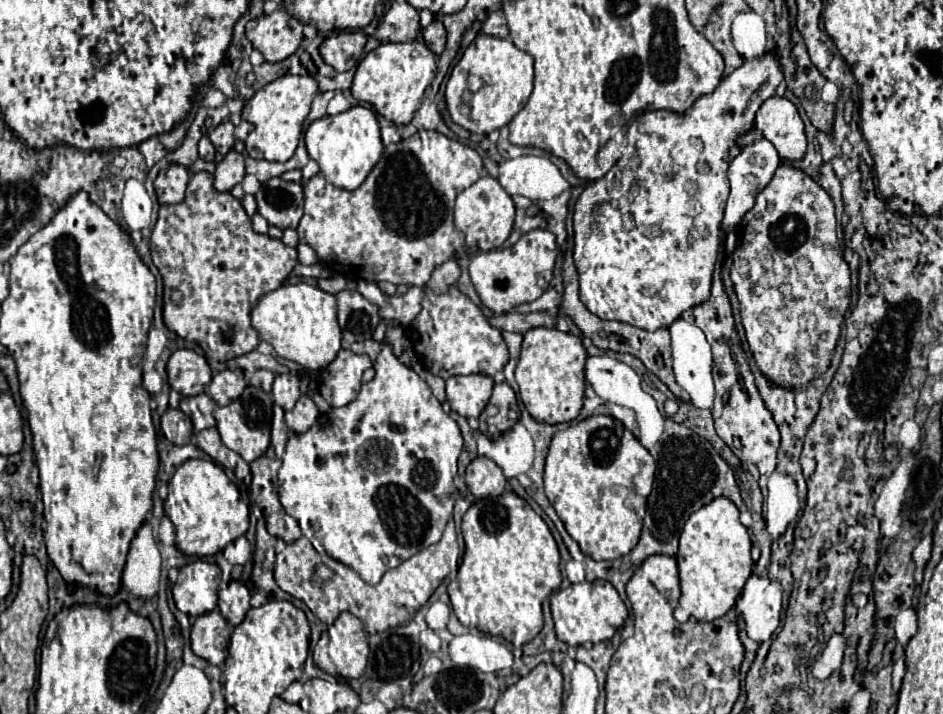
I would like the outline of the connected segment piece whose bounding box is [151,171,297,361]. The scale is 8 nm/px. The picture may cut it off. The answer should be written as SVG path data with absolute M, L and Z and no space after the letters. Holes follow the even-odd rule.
M201 171L193 173L185 199L177 205L163 205L159 209L159 219L151 233L151 255L153 263L163 277L165 291L165 309L163 321L167 329L175 331L179 337L197 343L203 353L217 361L229 361L239 355L253 351L259 345L259 333L251 327L251 309L257 301L277 289L291 273L297 263L297 251L293 247L283 245L283 241L271 239L269 235L259 235L251 227L251 219L247 217L241 201L237 201L231 193L219 193L213 187L213 175ZM171 287L181 291L181 303L173 303L169 293Z

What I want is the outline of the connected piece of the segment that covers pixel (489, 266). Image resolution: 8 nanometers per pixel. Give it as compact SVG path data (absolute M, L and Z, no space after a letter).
M535 229L525 233L513 247L495 249L487 253L477 253L469 263L471 283L481 299L481 303L493 313L509 313L513 307L531 303L541 297L553 277L553 265L557 257L555 235L545 229Z

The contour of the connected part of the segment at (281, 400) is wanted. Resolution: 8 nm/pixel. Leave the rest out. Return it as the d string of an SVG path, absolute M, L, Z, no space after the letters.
M283 373L283 375L275 375L275 383L273 383L273 399L279 407L293 409L297 399L301 397L299 391L299 377L291 375L291 373Z

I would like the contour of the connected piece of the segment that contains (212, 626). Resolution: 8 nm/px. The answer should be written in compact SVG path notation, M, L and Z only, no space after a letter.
M217 609L195 619L191 627L191 649L211 665L221 665L227 657L231 629Z

